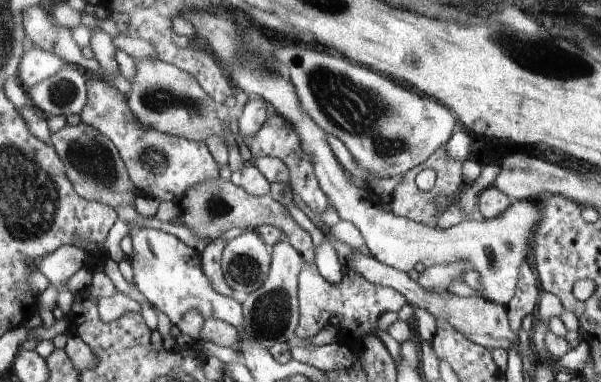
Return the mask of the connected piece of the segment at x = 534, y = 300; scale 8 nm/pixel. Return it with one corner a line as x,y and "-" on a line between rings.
528,263
522,264
520,277
517,295
506,306
509,313
510,330
516,333
522,327
522,319
526,315
537,314
542,295
539,277
534,275

